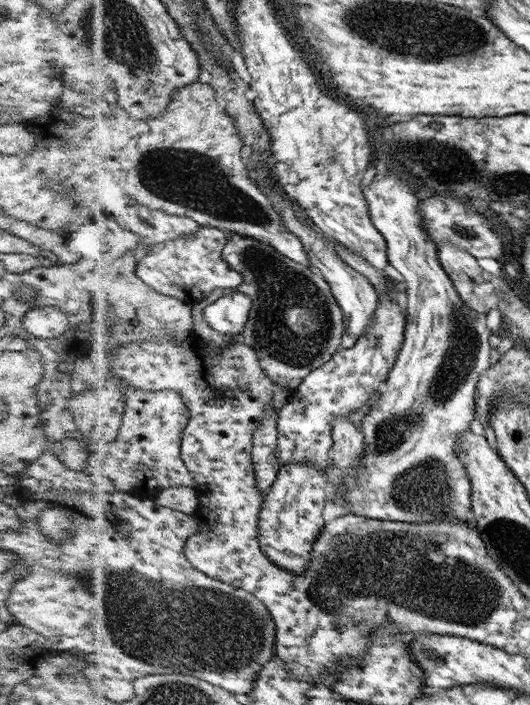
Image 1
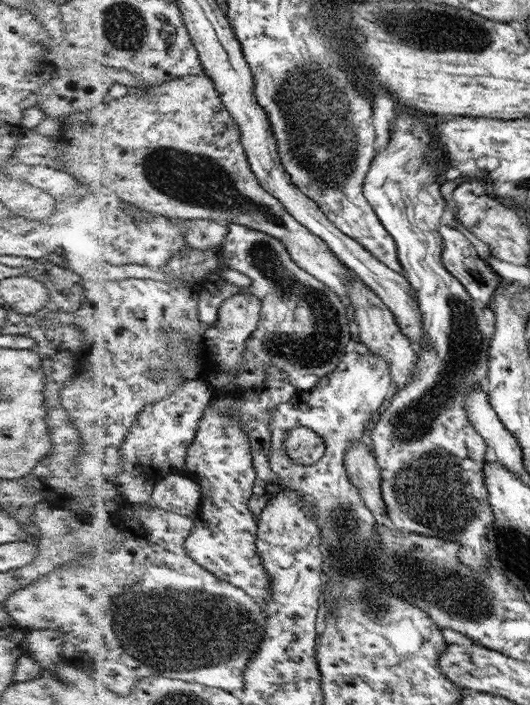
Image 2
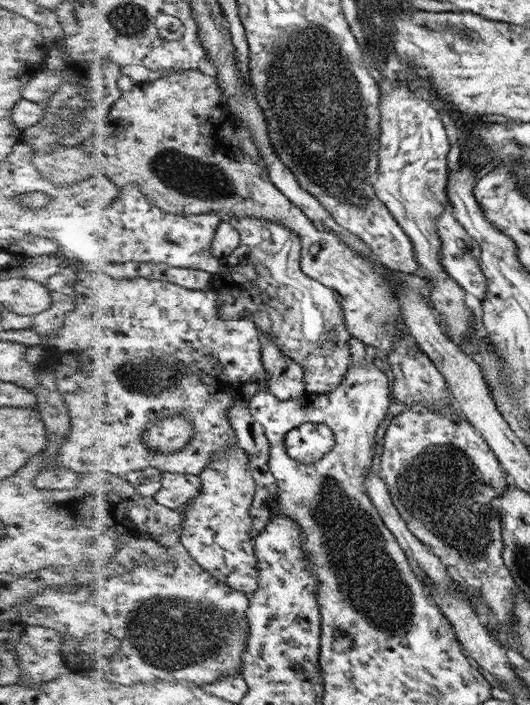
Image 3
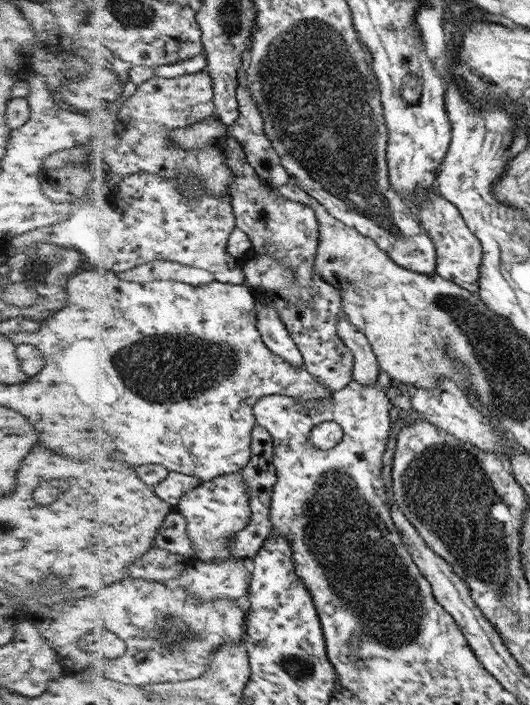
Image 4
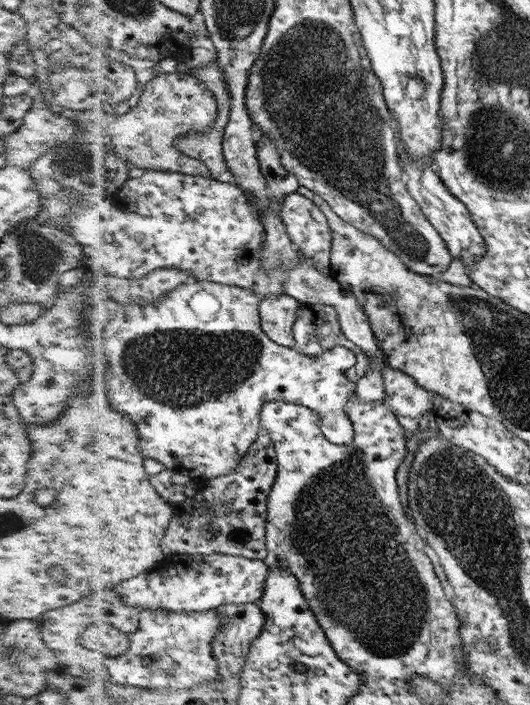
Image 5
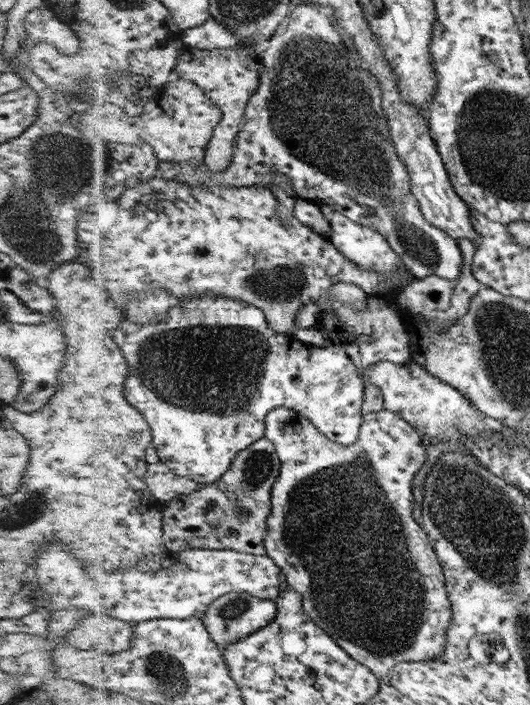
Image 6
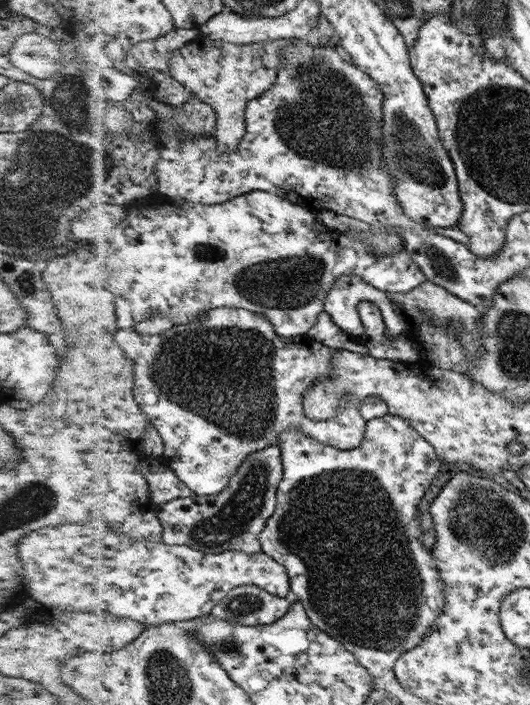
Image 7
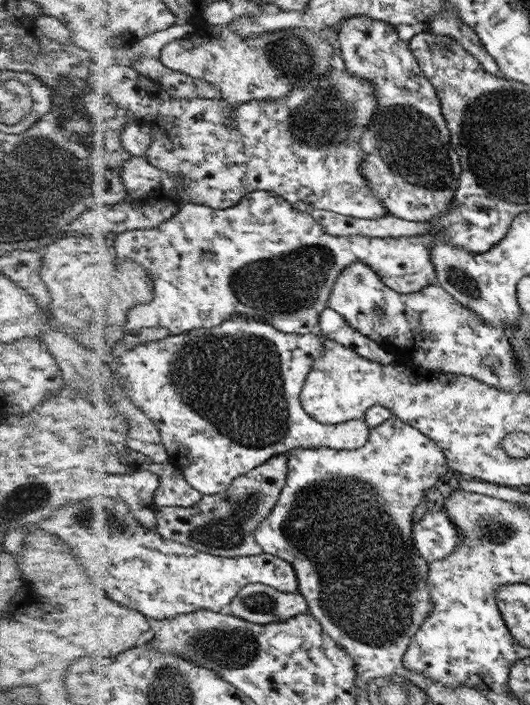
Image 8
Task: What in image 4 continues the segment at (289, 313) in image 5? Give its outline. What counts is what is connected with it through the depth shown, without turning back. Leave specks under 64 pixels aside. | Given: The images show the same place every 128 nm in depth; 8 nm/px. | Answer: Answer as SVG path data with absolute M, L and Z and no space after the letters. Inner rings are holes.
M265 305L260 308L257 314L258 330L264 338L264 344L270 346L274 352L285 357L292 364L305 364L305 358L296 345L292 333L288 330L287 324L283 322L279 310Z

